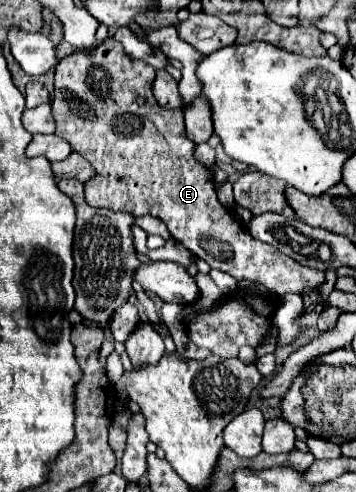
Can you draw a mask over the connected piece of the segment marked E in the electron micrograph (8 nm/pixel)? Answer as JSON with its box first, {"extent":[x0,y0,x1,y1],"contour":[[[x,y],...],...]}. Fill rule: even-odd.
{"extent":[53,37,325,295],"contour":[[[111,37],[99,43],[93,51],[73,51],[55,67],[55,91],[53,91],[53,117],[57,121],[57,135],[69,141],[71,149],[83,155],[95,169],[95,177],[85,181],[85,199],[91,207],[107,207],[113,211],[125,211],[135,217],[153,215],[165,221],[171,237],[187,247],[193,255],[203,259],[213,269],[221,269],[237,281],[259,283],[265,289],[285,295],[301,293],[303,287],[319,287],[325,281],[325,273],[305,267],[295,259],[283,255],[275,247],[253,239],[231,217],[231,211],[217,201],[213,173],[195,161],[195,143],[185,135],[185,121],[181,109],[161,109],[151,93],[155,69],[125,53],[123,45]]]}

